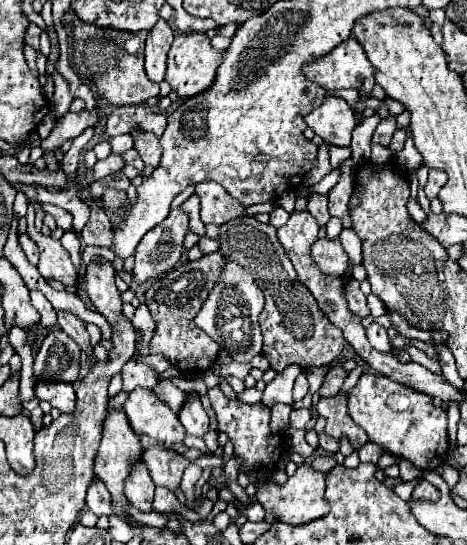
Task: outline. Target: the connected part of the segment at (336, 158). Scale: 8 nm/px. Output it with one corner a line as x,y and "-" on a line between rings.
334,145
328,149
328,153
330,153
330,163
332,163
332,169
336,169
336,167
340,167
348,157
350,157
350,149
346,147
346,149
334,149

